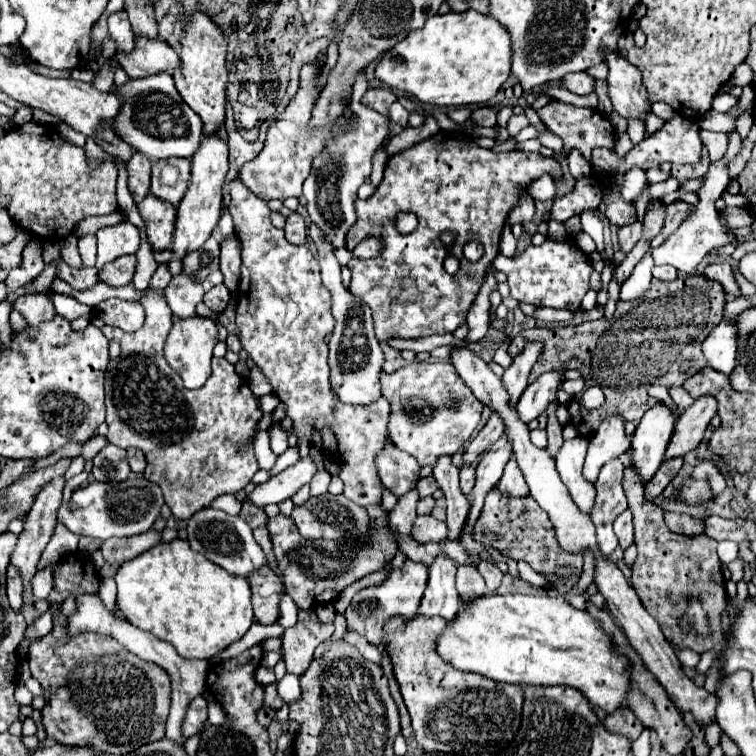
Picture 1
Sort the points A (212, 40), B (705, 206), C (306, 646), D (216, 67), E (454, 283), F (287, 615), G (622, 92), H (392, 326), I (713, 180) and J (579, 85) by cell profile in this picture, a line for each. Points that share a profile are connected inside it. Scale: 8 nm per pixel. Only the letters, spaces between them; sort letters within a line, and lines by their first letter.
A D
B I
C
E H
F
G
J

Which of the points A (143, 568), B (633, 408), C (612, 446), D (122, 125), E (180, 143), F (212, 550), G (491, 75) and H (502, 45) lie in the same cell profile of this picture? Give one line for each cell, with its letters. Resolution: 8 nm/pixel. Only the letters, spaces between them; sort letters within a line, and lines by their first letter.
A
B
C
D E
F
G H

